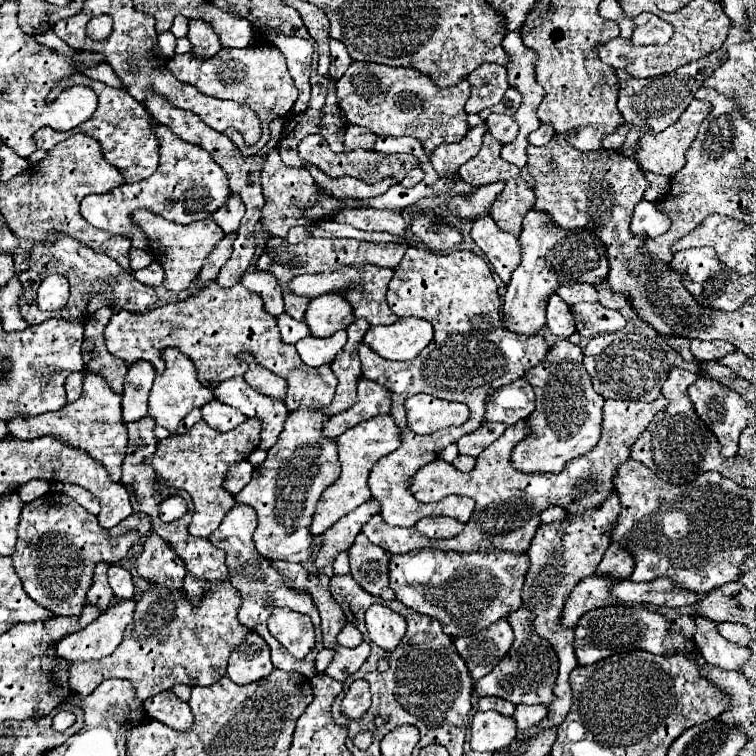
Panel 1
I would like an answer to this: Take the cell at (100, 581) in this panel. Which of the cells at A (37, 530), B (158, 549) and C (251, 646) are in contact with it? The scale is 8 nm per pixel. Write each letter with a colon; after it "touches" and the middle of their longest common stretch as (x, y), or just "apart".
A: touches (92, 578)
B: apart
C: apart

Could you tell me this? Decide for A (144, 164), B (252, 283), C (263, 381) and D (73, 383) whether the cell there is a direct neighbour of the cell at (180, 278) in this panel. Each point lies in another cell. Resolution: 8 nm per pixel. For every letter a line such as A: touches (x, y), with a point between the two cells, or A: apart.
A: apart
B: apart
C: apart
D: apart

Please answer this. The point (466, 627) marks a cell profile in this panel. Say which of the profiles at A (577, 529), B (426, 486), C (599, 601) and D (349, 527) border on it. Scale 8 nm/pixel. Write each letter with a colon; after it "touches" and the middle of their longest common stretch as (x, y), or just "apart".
A: touches (524, 578)
B: touches (459, 552)
C: apart
D: apart

